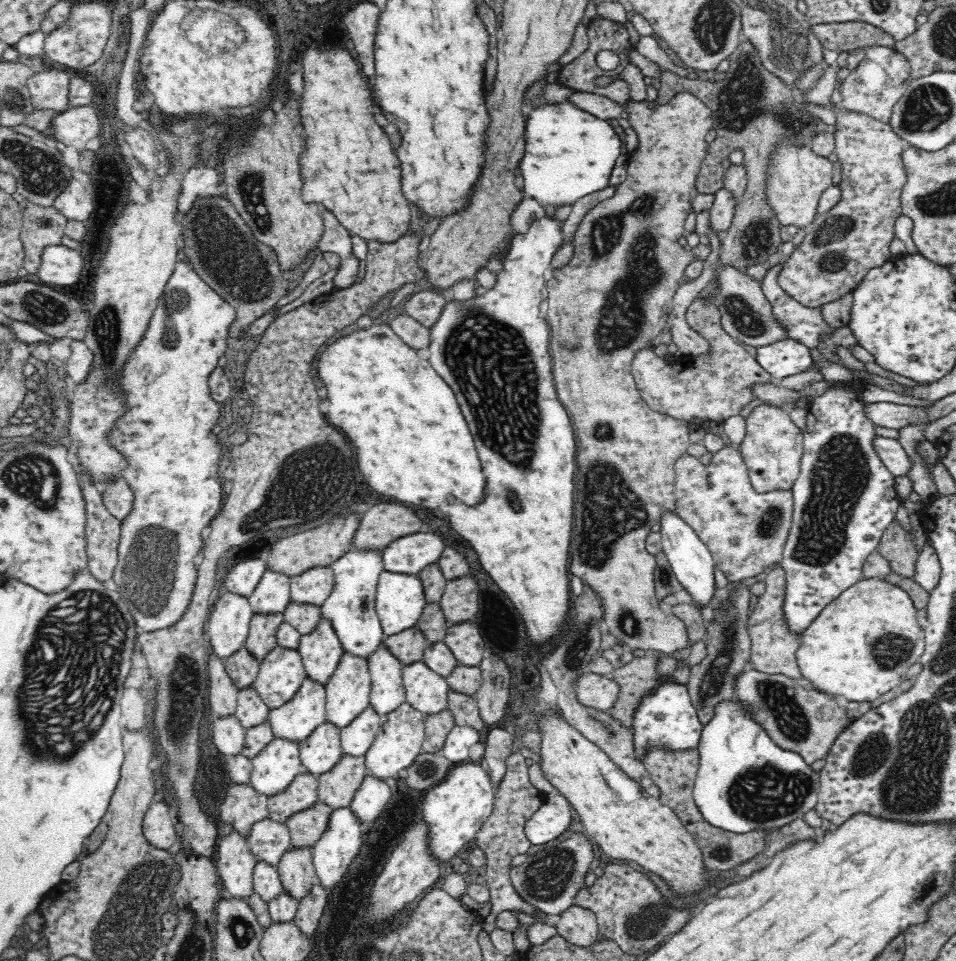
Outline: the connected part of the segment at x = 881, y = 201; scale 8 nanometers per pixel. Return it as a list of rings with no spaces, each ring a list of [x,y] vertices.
[[[840,110],[836,113],[838,131],[835,136],[838,162],[846,164],[852,178],[864,176],[864,182],[852,186],[864,186],[864,192],[870,188],[870,170],[858,170],[858,166],[872,166],[876,176],[882,178],[880,190],[882,196],[876,196],[876,208],[844,208],[840,202],[829,212],[818,213],[816,220],[806,230],[807,233],[791,256],[784,262],[784,268],[778,276],[782,288],[798,302],[809,307],[821,307],[834,302],[858,288],[864,276],[872,270],[884,266],[890,258],[892,240],[895,239],[895,222],[903,214],[901,197],[906,186],[907,174],[903,165],[902,153],[909,145],[890,124],[883,124],[866,114]]]

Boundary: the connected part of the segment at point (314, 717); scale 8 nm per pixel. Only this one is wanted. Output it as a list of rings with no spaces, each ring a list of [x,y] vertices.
[[[306,678],[300,691],[283,707],[269,710],[269,727],[278,740],[287,740],[289,743],[302,744],[320,726],[327,722],[325,713],[326,690],[320,685],[312,683]]]

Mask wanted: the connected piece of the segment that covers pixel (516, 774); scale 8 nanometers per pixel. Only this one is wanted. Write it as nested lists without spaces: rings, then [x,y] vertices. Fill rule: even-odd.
[[[518,747],[506,759],[506,774],[500,782],[500,788],[495,791],[495,803],[490,818],[484,823],[478,837],[472,846],[478,846],[486,853],[486,865],[482,870],[489,888],[489,902],[492,903],[490,913],[484,919],[484,931],[488,934],[496,929],[496,917],[504,910],[516,913],[521,912],[533,916],[540,923],[551,924],[551,916],[540,911],[516,891],[510,880],[512,858],[517,854],[526,854],[532,846],[530,839],[525,834],[525,822],[534,814],[534,811],[544,802],[545,795],[532,785],[528,777],[528,765]]]

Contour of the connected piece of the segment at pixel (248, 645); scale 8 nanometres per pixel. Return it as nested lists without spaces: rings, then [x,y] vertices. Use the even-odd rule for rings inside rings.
[[[256,615],[251,619],[249,635],[245,642],[245,649],[260,662],[279,646],[277,641],[278,628],[284,623],[280,615]]]

